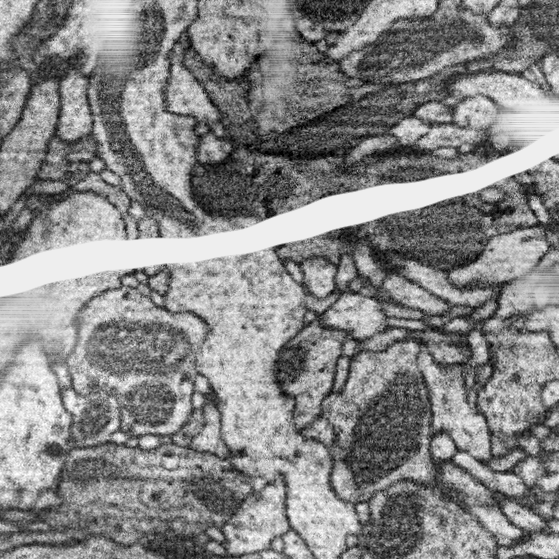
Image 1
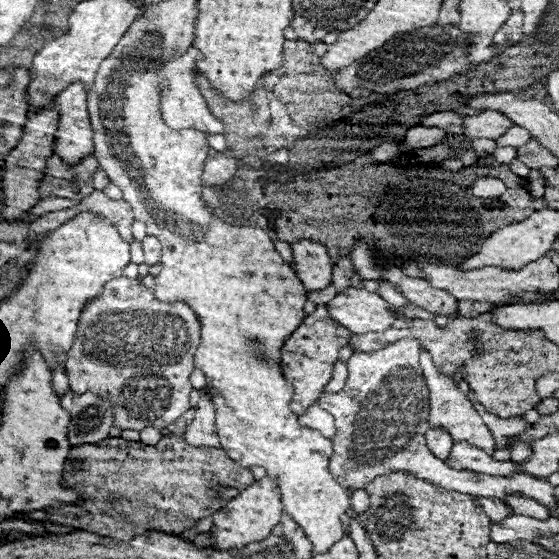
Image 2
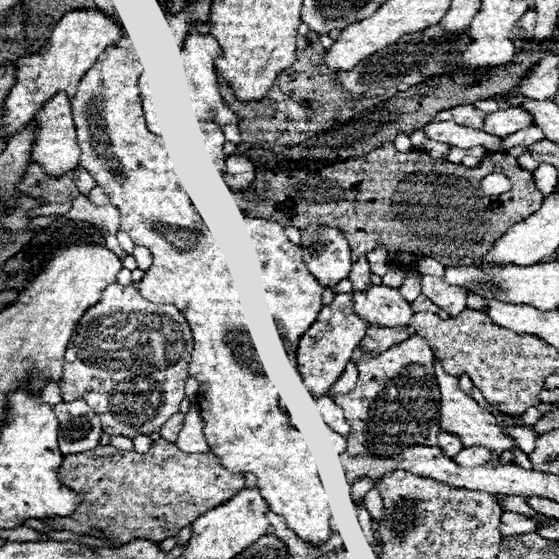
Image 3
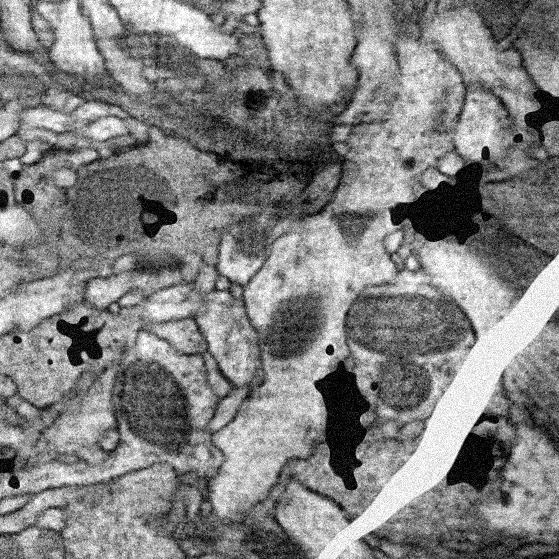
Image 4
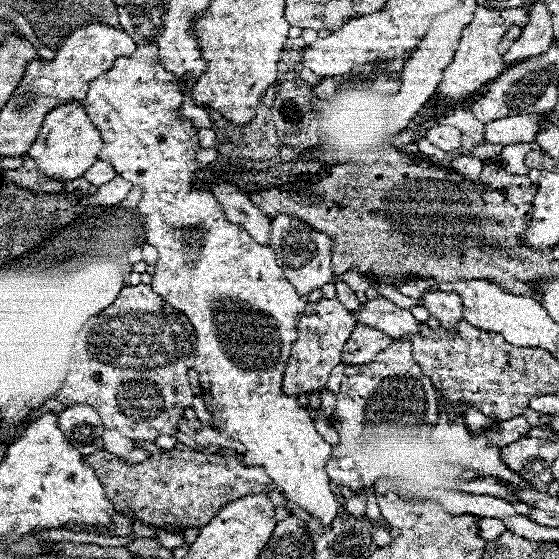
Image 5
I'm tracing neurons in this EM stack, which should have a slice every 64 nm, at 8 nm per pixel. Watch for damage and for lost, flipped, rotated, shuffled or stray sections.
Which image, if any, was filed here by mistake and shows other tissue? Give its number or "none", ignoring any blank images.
none

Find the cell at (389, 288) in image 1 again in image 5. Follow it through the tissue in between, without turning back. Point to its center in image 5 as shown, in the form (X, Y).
(449, 308)

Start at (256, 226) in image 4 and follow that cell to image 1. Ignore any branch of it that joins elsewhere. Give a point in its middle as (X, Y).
(319, 274)

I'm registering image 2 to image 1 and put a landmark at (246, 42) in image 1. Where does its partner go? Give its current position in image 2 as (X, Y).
(250, 55)

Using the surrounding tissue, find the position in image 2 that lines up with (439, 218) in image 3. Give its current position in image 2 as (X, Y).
(426, 223)

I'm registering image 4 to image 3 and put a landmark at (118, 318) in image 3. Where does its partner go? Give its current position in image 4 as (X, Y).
(420, 301)

